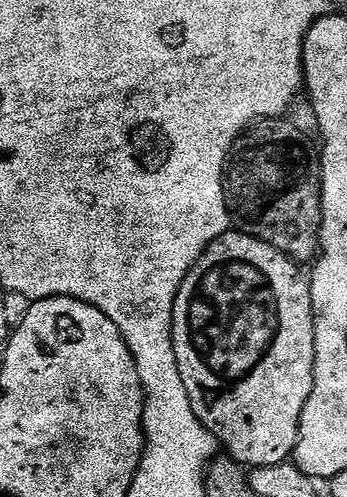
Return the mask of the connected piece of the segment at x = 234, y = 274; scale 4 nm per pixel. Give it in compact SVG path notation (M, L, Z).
M230 231L212 241L205 248L203 256L193 265L193 270L179 287L173 312L173 346L175 359L179 363L179 375L183 375L183 387L187 387L187 399L191 399L191 411L217 438L220 448L230 457L234 457L242 467L267 467L283 463L294 456L297 436L301 426L301 416L313 386L315 371L315 323L313 322L313 304L309 290L310 278L301 274L302 266L275 247L255 239L240 231Z

